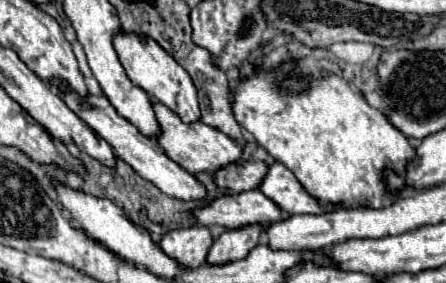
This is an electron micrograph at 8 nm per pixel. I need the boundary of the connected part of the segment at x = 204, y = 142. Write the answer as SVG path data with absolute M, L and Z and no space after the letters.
M156 102L156 118L158 118L160 128L162 128L162 134L160 134L160 138L156 138L156 142L164 148L164 152L176 164L180 164L190 174L198 174L198 172L214 174L216 170L220 170L220 168L236 162L242 156L242 148L232 138L228 138L226 134L222 134L220 130L212 130L212 126L204 126L202 122L184 124L176 114L172 114L160 102Z

